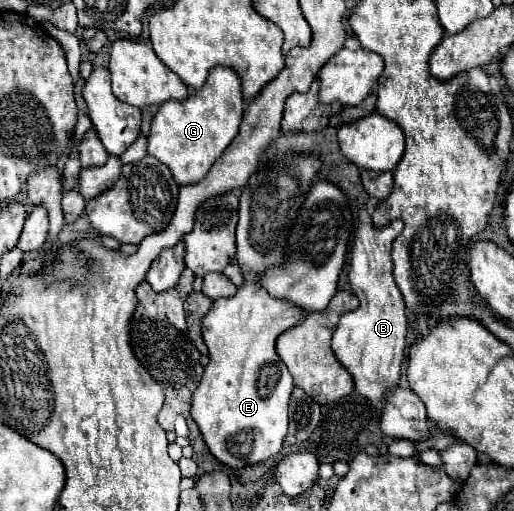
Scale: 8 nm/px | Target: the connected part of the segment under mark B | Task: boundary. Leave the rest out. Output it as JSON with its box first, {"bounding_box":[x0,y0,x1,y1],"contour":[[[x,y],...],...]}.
{"bounding_box":[332,207,406,409],"contour":[[[366,207],[358,211],[358,227],[350,249],[350,271],[348,281],[352,285],[352,293],[358,297],[358,309],[344,313],[338,321],[338,327],[332,337],[332,349],[340,363],[354,377],[356,391],[370,399],[370,403],[382,409],[384,393],[390,387],[398,385],[400,365],[404,361],[406,349],[406,305],[400,289],[392,277],[392,259],[390,249],[392,241],[402,233],[402,221],[396,219],[384,227],[376,227]]]}

